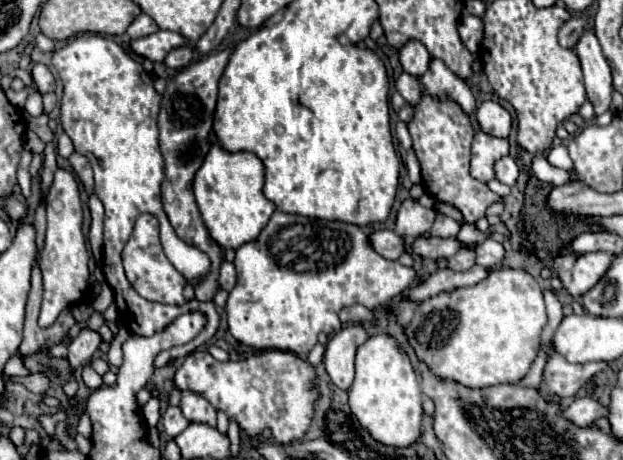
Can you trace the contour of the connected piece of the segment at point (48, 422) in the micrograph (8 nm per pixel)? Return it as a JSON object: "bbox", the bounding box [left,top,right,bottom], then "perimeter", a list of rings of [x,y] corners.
{"bbox":[38,409,68,439],"perimeter":[[[59,409],[59,411],[54,415],[42,414],[38,416],[38,422],[40,426],[46,430],[48,436],[53,439],[55,436],[56,425],[61,419],[66,419],[68,414],[65,409]]]}

